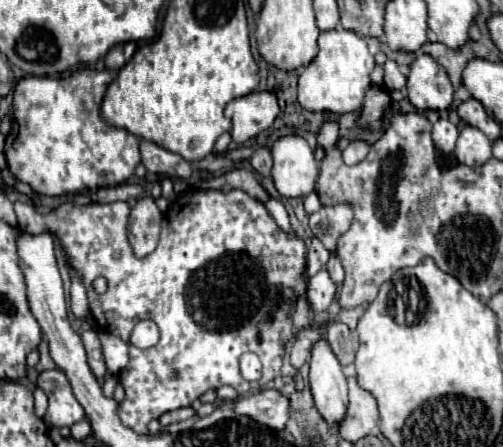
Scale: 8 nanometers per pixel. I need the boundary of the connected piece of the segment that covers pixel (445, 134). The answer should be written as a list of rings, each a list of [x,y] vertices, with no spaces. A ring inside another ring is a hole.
[[[441,118],[437,124],[433,124],[433,142],[441,152],[453,152],[457,136],[459,130],[455,124],[449,122],[449,118]]]

